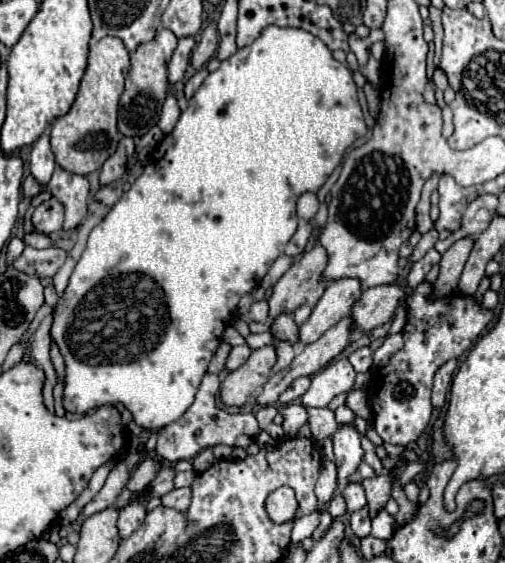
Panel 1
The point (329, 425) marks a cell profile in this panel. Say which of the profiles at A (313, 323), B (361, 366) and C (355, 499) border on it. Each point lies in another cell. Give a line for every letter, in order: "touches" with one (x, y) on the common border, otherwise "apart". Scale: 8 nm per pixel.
A: apart
B: apart
C: apart

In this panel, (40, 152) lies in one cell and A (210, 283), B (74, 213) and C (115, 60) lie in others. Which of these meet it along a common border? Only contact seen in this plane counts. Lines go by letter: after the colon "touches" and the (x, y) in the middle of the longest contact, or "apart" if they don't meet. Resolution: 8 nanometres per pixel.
A: apart
B: touches (51, 176)
C: touches (51, 147)

